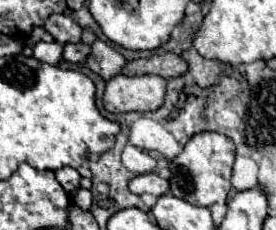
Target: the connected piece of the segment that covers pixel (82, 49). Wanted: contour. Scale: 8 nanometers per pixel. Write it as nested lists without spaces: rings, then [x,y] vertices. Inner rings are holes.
[[[79,41],[79,43],[67,43],[65,51],[63,51],[63,59],[71,61],[71,63],[83,63],[87,59],[89,51],[91,51],[91,47],[87,43],[83,43],[83,41]]]

